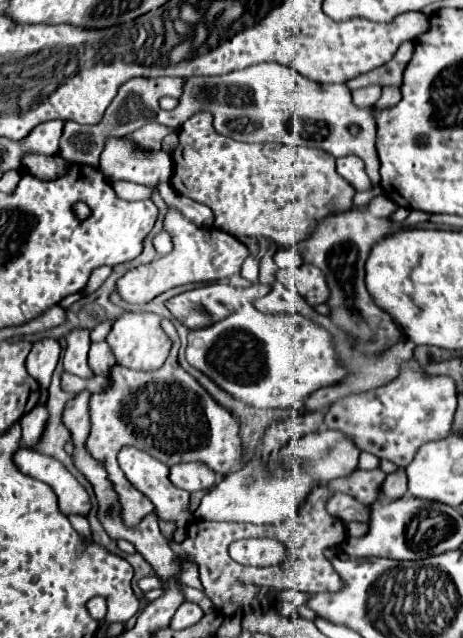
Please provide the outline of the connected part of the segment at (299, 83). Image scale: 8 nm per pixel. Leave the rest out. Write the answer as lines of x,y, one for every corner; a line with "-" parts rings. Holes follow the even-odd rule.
259,63
241,71
233,71
227,75
217,77
189,77
185,85
185,93
179,101
179,107
173,111
163,111
163,115
157,115
157,123
173,129
165,139
175,139
175,131
197,111
207,109
213,115
213,125
217,133
231,137
235,141
245,143
285,143
285,145
305,145
305,147
321,147
323,151
331,153
333,157
345,157
345,155
357,155
365,161
367,175
371,177
371,183
379,183
379,157
375,151
375,131
377,125
373,121
373,107
371,109
359,109
351,101
351,91
347,85
321,85
315,81
305,79
295,69
289,69
279,63
-
351,127
357,127
357,135
351,133

